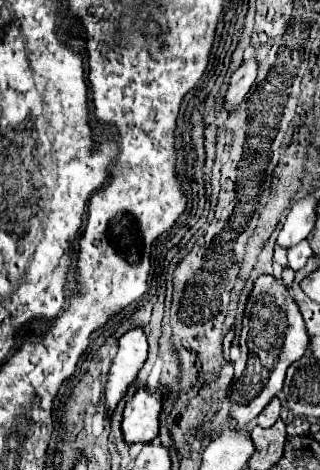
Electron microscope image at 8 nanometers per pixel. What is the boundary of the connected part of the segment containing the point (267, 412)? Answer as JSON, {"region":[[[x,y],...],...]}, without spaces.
{"region":[[[273,397],[273,401],[259,413],[259,417],[257,417],[257,425],[259,425],[259,427],[271,427],[271,425],[279,419],[279,411],[281,411],[279,399]]]}

